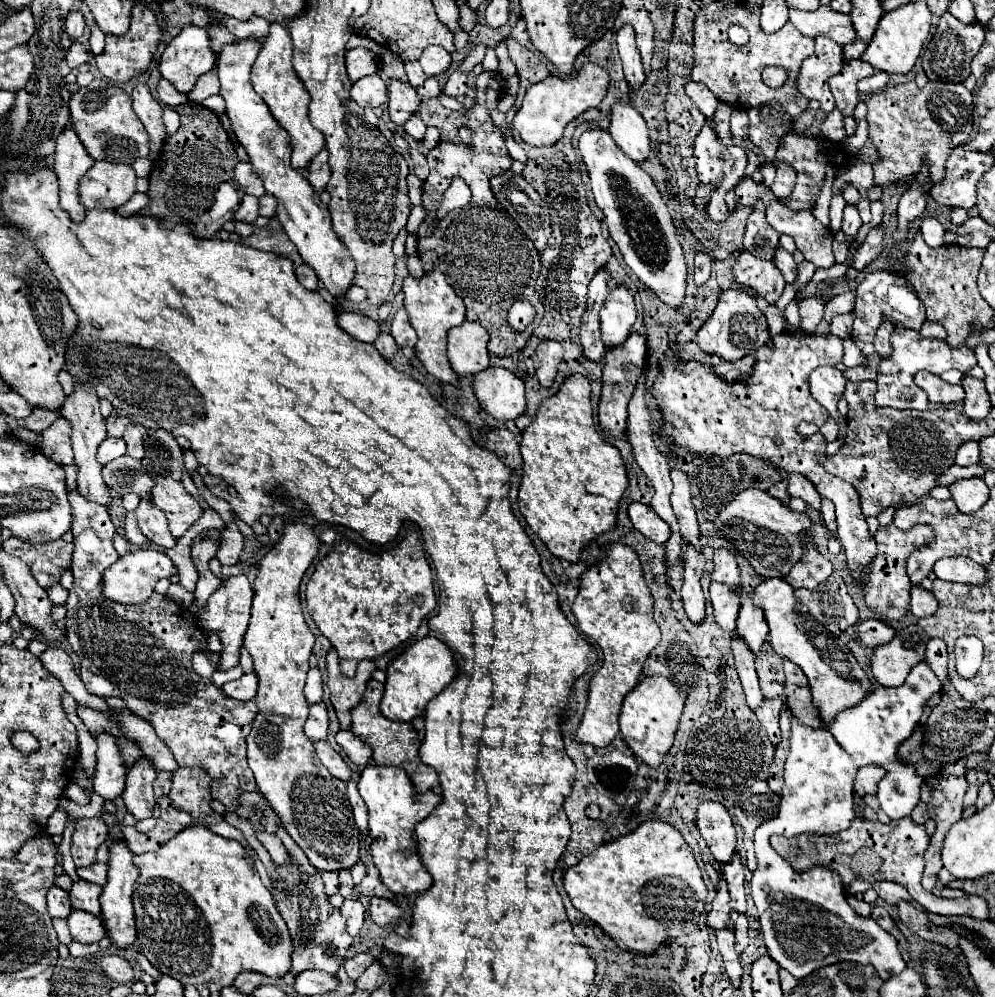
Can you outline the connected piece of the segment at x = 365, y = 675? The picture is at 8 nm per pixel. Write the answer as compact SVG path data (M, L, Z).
M331 649L327 653L327 671L329 671L327 685L331 691L333 709L339 717L339 725L341 725L341 729L349 729L351 727L351 709L359 705L365 685L371 679L371 673L375 671L375 663L367 661L367 659L361 661L357 667L355 679L349 679L339 671L337 653L335 653L335 649Z

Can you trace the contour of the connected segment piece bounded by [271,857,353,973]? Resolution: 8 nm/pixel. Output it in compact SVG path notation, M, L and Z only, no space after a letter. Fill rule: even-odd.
M291 857L291 863L285 867L275 867L281 885L273 885L271 893L279 913L283 915L295 951L293 951L293 973L301 973L305 969L323 969L329 973L337 973L347 949L351 947L351 935L345 929L345 919L337 907L329 903L329 897L323 889L323 879L319 873L309 875L301 869L301 865Z

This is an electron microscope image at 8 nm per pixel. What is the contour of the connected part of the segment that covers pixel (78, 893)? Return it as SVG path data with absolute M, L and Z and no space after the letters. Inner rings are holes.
M77 881L73 883L71 891L69 891L69 899L71 899L71 907L79 909L79 911L87 911L91 915L101 915L101 907L99 907L99 895L101 895L101 887L95 883L87 883L87 881Z

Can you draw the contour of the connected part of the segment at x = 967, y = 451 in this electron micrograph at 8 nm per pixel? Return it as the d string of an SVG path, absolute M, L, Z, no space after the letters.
M965 441L959 451L957 451L957 457L955 457L955 463L957 465L973 465L973 463L979 463L979 447L975 441Z

